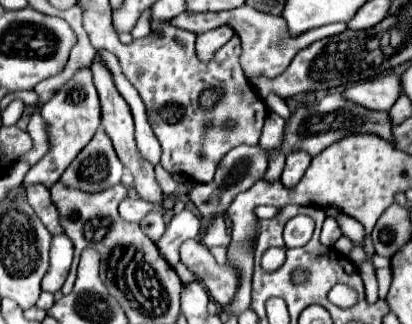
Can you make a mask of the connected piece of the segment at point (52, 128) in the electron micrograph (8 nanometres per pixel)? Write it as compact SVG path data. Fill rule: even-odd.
M79 70L43 108L41 116L47 124L47 136L49 136L49 152L35 164L25 176L25 184L45 184L47 188L55 184L65 168L73 162L73 158L87 146L87 142L93 138L95 130L101 124L101 106L99 96L95 92L91 70Z

